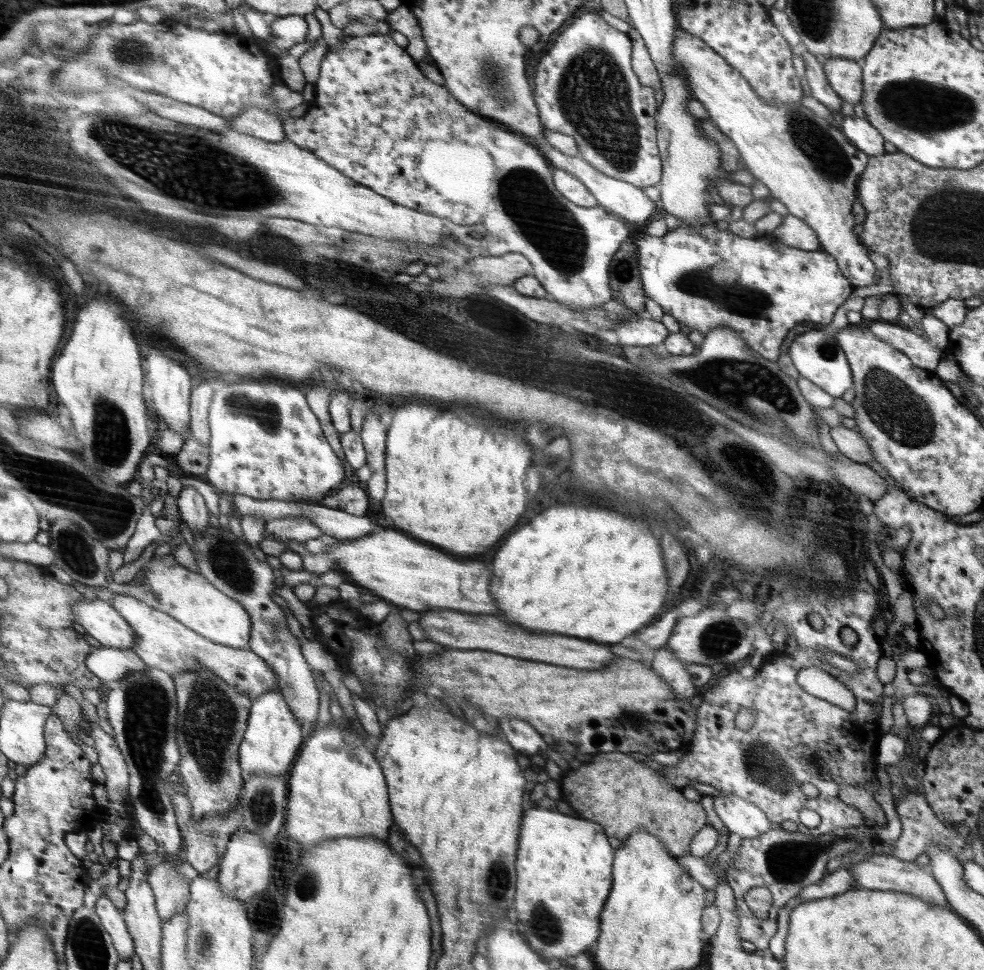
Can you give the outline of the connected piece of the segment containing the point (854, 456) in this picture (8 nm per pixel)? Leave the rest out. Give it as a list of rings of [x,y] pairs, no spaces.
[[[840,426],[830,431],[834,444],[838,447],[838,452],[844,457],[856,463],[874,462],[872,449],[868,445],[868,441],[862,438],[857,430],[850,430]]]

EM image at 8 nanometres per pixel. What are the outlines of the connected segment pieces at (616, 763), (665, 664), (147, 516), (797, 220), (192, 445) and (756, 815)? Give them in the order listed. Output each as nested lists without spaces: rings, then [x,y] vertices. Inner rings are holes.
[[[618,750],[593,755],[590,764],[586,762],[569,772],[560,779],[566,802],[578,812],[584,806],[588,810],[584,810],[584,818],[604,824],[608,836],[618,840],[626,841],[636,831],[646,830],[659,837],[672,855],[686,856],[691,854],[692,839],[708,825],[700,802],[688,800],[666,776]]]
[[[665,645],[656,649],[652,667],[667,681],[676,696],[680,699],[691,700],[697,688],[692,683],[692,675],[688,673],[686,664],[676,657],[672,648]]]
[[[146,505],[144,514],[140,519],[137,527],[136,535],[130,540],[128,548],[123,552],[123,563],[132,564],[136,562],[144,552],[146,548],[153,544],[155,541],[161,541],[162,543],[169,543],[171,550],[177,545],[173,542],[172,536],[164,536],[156,524],[156,514],[152,512],[152,506]]]
[[[790,213],[783,217],[780,226],[771,234],[784,244],[791,245],[792,248],[813,251],[822,246],[815,229],[807,221]]]
[[[191,435],[184,444],[181,452],[177,455],[180,467],[191,476],[206,476],[212,463],[211,445],[204,445],[200,439]]]
[[[724,791],[712,798],[714,810],[730,833],[735,832],[745,839],[759,837],[770,830],[770,818],[752,801]]]

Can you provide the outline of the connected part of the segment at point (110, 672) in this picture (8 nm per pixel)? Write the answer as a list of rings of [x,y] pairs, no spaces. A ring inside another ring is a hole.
[[[102,645],[88,657],[88,666],[105,683],[123,680],[132,672],[145,672],[149,664],[134,648]]]

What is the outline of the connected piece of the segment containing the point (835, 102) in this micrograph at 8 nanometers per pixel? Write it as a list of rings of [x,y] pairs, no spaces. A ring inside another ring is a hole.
[[[805,48],[802,52],[801,59],[805,64],[805,78],[807,78],[808,86],[810,86],[810,94],[818,102],[821,102],[828,109],[832,110],[832,112],[840,112],[843,100],[836,94],[835,89],[828,84],[823,64],[820,64],[819,59]]]

